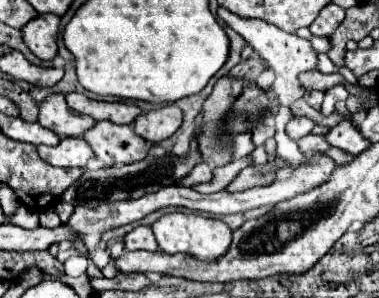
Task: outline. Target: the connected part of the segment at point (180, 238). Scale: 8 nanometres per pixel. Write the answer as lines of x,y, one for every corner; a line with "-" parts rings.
174,212
174,214
166,214
162,216
158,222
152,224
152,230
156,234
158,246
162,248
162,252
166,254
188,254
194,256
196,260
202,262
216,262
218,258
222,258
232,242
232,230
216,218
208,218
202,214
182,214
182,212

